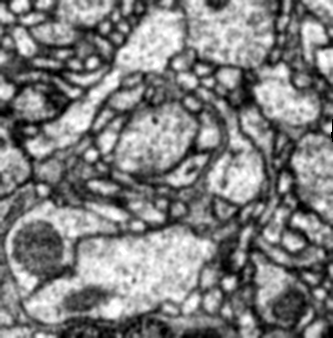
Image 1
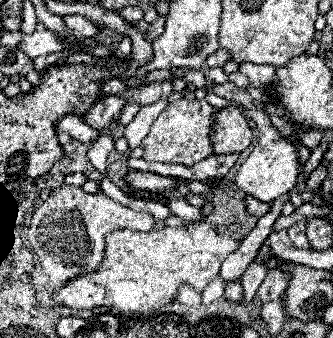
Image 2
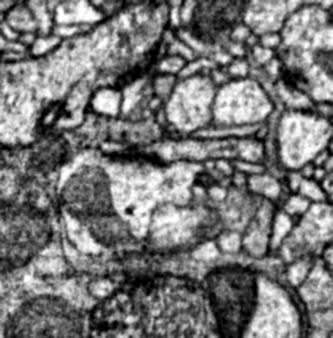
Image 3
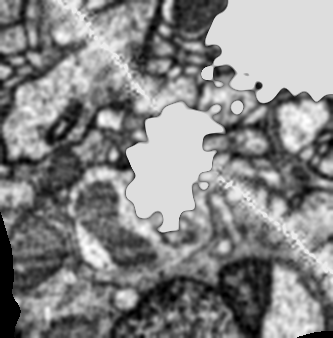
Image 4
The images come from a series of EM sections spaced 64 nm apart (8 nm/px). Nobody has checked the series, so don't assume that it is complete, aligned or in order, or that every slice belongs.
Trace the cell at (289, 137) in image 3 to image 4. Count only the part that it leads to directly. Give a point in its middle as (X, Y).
(300, 122)

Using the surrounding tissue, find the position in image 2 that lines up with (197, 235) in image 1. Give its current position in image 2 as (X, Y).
(221, 231)

